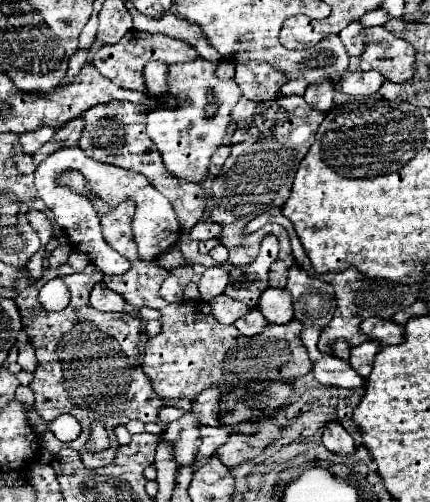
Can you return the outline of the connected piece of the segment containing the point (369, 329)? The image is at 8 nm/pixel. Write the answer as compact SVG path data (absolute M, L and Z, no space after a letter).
M369 317L361 325L363 333L367 333L371 339L379 341L381 345L399 345L403 343L403 325L393 323L391 319L381 317Z

